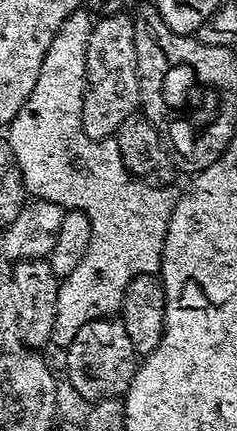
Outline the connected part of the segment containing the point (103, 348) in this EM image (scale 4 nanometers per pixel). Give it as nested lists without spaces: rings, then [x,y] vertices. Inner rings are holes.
[[[112,316],[97,317],[79,327],[75,339],[69,342],[64,353],[69,385],[79,396],[86,397],[89,403],[124,395],[139,364],[139,354],[133,350],[131,339],[127,339],[123,323]]]

